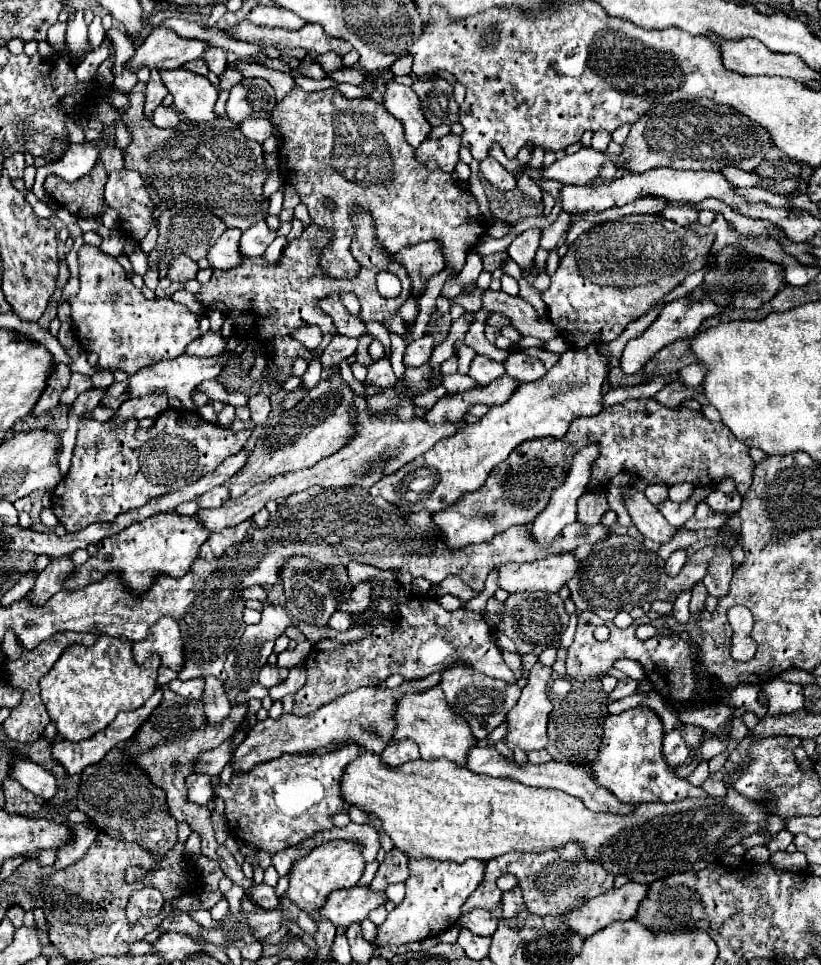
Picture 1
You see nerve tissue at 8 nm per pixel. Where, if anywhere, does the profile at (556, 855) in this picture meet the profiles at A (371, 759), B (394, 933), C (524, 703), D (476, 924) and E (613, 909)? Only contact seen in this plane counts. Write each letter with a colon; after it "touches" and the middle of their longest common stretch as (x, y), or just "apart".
A: touches (557, 847)
B: touches (475, 889)
C: apart
D: touches (482, 909)
E: touches (587, 900)

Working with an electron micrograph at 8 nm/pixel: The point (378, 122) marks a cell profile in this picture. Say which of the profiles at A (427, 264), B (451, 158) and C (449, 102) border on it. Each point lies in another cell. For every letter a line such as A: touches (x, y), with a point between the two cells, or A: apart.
A: touches (425, 241)
B: touches (431, 160)
C: apart

